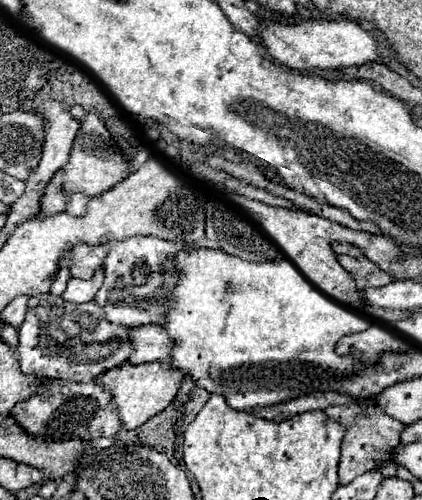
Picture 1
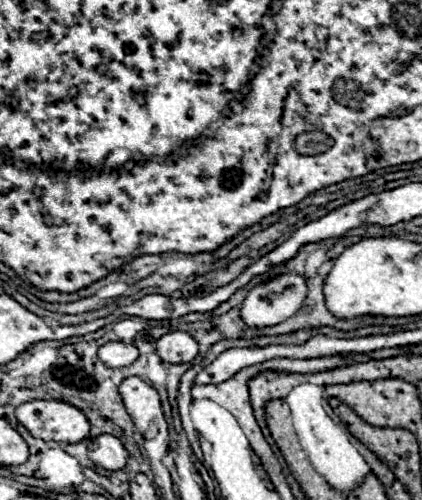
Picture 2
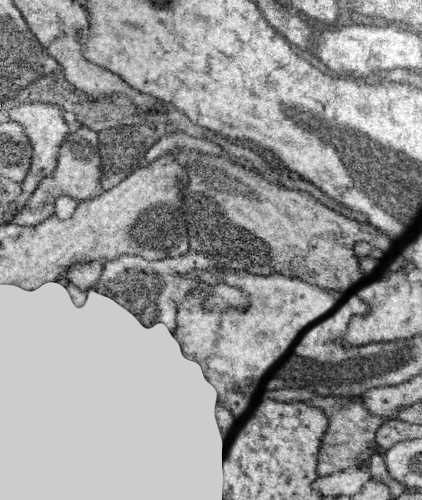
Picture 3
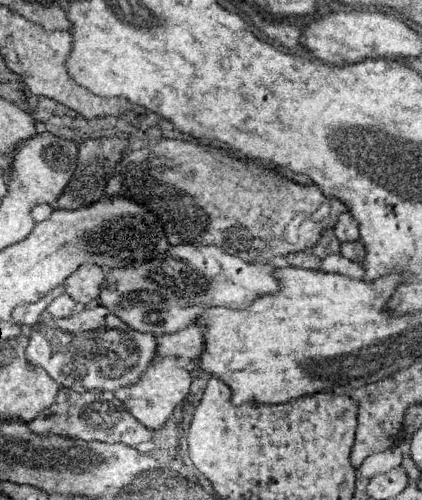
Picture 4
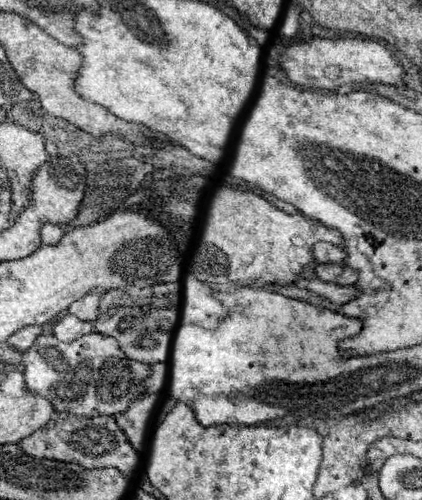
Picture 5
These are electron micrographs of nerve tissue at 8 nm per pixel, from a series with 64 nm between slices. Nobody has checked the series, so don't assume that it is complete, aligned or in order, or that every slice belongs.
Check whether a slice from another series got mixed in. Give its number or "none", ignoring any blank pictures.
2

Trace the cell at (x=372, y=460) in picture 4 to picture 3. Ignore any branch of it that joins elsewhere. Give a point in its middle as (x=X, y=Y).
(x=347, y=483)

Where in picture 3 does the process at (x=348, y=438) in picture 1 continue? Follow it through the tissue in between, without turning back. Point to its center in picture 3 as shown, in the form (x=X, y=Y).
(x=351, y=438)

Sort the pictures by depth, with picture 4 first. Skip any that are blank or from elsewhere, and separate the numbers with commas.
4, 5, 3, 1

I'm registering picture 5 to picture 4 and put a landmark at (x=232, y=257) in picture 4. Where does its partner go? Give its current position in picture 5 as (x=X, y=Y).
(x=207, y=277)

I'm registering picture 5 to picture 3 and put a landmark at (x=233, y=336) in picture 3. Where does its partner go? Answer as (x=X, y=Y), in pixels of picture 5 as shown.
(x=199, y=346)

